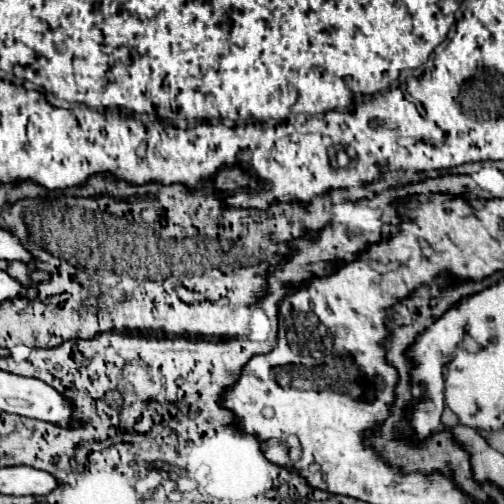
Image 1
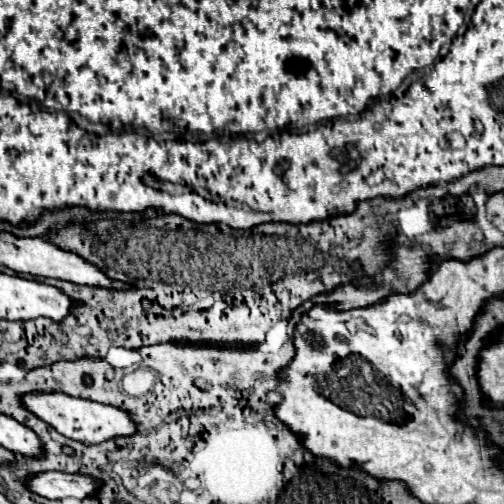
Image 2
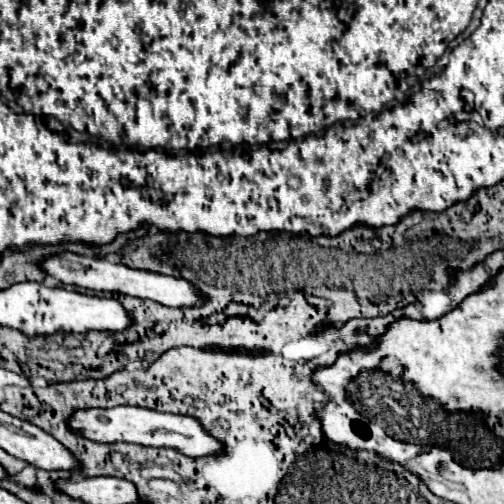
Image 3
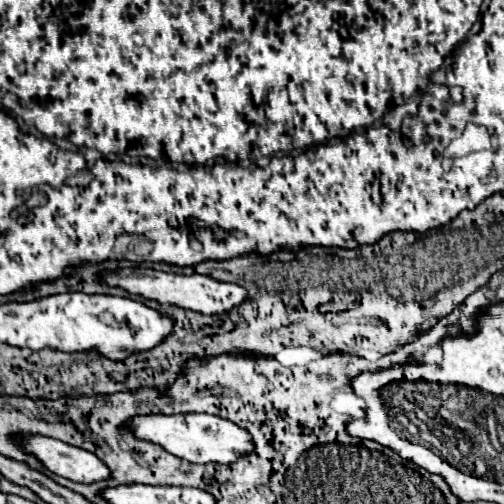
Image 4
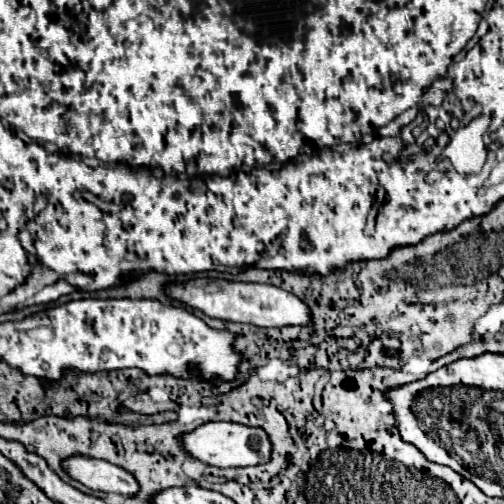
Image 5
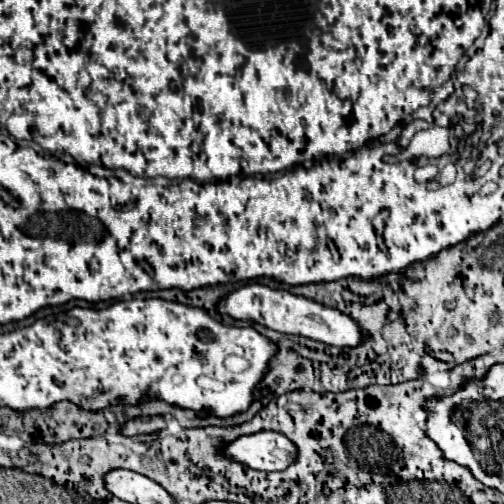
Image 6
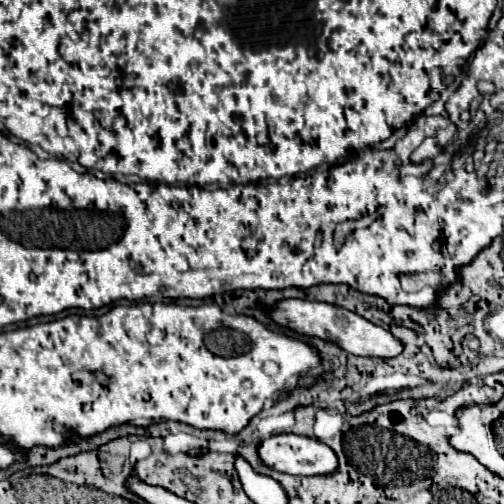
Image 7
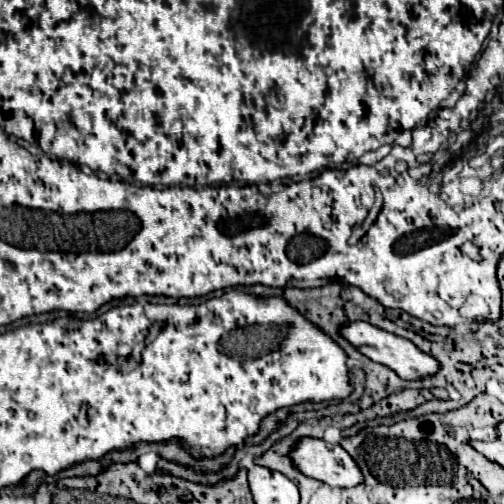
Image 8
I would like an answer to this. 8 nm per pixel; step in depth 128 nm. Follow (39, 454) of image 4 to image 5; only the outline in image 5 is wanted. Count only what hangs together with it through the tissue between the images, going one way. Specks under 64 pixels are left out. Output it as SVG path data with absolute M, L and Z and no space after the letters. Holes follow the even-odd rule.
M72 456L64 460L68 474L88 486L90 490L116 492L120 496L136 496L140 490L138 480L120 466L114 466L106 460L96 460L88 456Z

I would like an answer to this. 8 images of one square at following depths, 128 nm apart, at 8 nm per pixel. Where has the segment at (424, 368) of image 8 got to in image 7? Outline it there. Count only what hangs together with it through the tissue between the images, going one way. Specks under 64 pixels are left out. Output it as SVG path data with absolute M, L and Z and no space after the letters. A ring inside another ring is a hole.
M282 300L278 302L272 310L270 316L274 322L282 324L282 326L290 326L292 330L296 330L298 334L306 334L306 336L318 336L322 340L334 342L336 346L344 348L350 354L356 356L370 356L370 358L394 358L400 356L400 352L404 350L404 346L400 344L400 340L396 340L388 330L384 330L378 324L372 324L370 320L344 310L340 306L334 304L324 304L324 302L310 302L310 300Z

